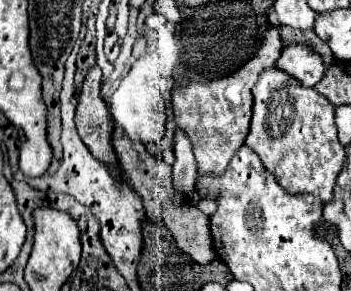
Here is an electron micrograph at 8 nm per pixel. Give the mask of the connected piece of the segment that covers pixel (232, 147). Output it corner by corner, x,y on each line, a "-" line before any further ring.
271,27
265,33
263,47
257,51
257,55
249,59
243,67
239,67
235,73
173,89
171,103
173,103
175,123
189,135
193,143
193,153
197,157
199,173
211,171
215,175
221,175
227,163
231,161
231,157
235,155
235,151
243,145
251,123
251,89
259,81
259,75
267,71
267,67
275,67
281,49
283,43
279,39
279,31
277,27

